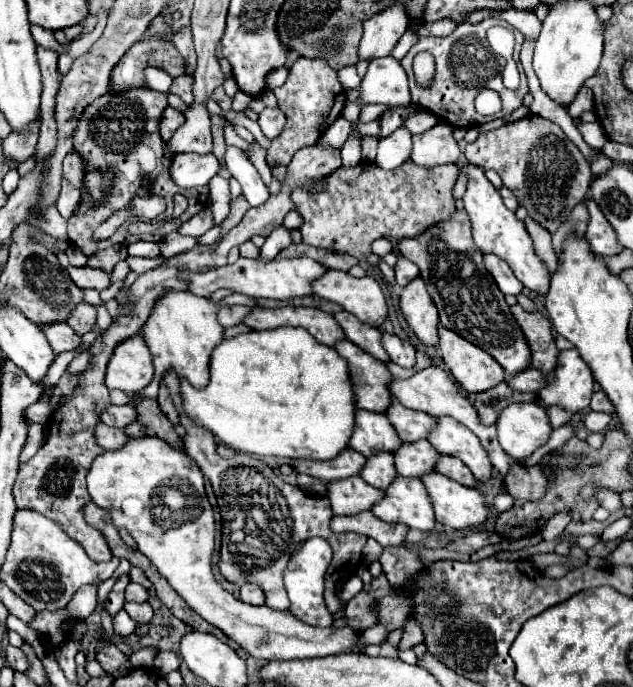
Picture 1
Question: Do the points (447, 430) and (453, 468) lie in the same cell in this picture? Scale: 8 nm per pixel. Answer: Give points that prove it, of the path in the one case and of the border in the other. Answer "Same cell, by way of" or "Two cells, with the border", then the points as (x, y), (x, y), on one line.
Two cells, with the border (442, 456), (454, 457), (463, 461), (463, 463), (465, 463), (465, 465), (469, 467), (471, 473), (473, 473), (475, 479), (477, 479), (478, 481)

